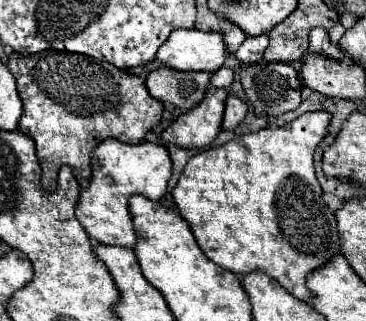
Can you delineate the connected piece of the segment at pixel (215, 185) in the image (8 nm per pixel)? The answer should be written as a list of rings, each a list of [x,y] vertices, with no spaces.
[[[307,112],[281,128],[263,128],[189,158],[173,188],[173,200],[209,260],[237,276],[263,270],[289,294],[303,302],[311,302],[313,296],[305,288],[307,274],[329,262],[335,254],[341,254],[337,222],[321,198],[323,192],[313,170],[313,152],[325,138],[329,120],[329,112]]]

